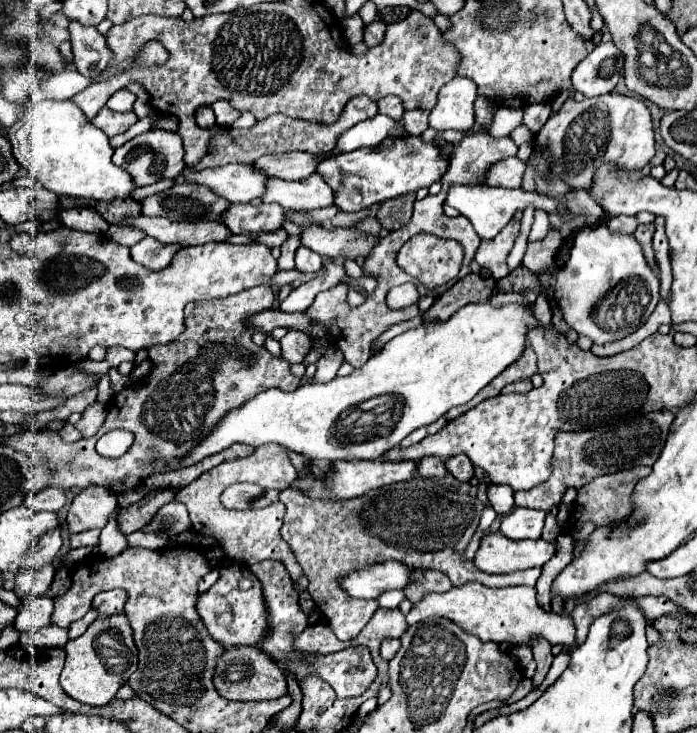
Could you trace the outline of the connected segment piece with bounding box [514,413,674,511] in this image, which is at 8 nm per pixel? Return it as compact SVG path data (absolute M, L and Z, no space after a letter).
M650 413L650 437L648 437L648 421L638 421L636 427L622 427L618 429L618 433L614 429L604 429L604 427L588 429L588 431L558 431L554 439L556 447L552 457L552 475L544 483L528 491L514 493L516 507L532 507L532 509L536 507L550 511L562 501L564 491L570 487L580 489L590 479L596 479L600 475L610 475L636 465L652 465L666 443L672 421L674 421L672 413Z

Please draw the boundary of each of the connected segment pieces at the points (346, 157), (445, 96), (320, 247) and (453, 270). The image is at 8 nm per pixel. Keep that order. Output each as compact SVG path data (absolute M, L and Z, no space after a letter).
M410 137L406 143L402 139L386 139L382 147L374 149L356 149L350 153L338 155L338 159L330 159L330 163L322 163L322 177L326 183L338 191L336 207L342 211L362 211L382 201L414 193L422 187L430 187L436 183L448 167L448 159L440 153L434 143L422 143L420 137Z
M454 77L446 83L440 93L438 101L432 109L430 127L436 131L466 131L474 125L474 99L476 99L476 85L468 77Z
M306 227L302 233L302 245L332 259L358 259L368 257L380 239L376 235L360 233L354 229L336 227Z
M430 233L414 235L398 253L398 265L424 287L434 289L454 279L462 265L458 241L444 241Z

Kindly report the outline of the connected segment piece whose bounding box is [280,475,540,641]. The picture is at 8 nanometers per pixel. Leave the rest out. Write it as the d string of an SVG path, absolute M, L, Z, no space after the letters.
M414 475L410 481L368 491L366 495L348 501L312 499L300 489L290 487L280 493L280 501L286 505L282 539L290 545L302 565L304 575L310 581L308 593L316 607L326 615L328 625L340 641L354 639L378 609L374 599L350 597L342 589L340 579L374 563L392 559L414 569L442 571L454 585L472 581L486 587L534 585L540 577L540 569L490 575L480 571L472 561L462 561L462 551L478 527L484 505L478 499L446 489L444 483L434 479Z

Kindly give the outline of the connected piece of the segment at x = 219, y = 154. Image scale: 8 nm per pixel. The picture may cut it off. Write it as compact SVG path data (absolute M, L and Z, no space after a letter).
M366 95L352 97L340 117L334 123L312 123L304 119L292 119L286 115L270 115L262 121L256 121L250 129L234 129L234 127L220 127L220 131L210 139L210 151L206 157L202 157L196 165L192 165L194 171L202 171L208 167L220 167L226 163L254 163L264 155L280 154L291 151L306 151L306 153L320 153L320 151L334 151L336 141L344 131L354 127L356 123L370 119L378 113L378 107L372 99Z

